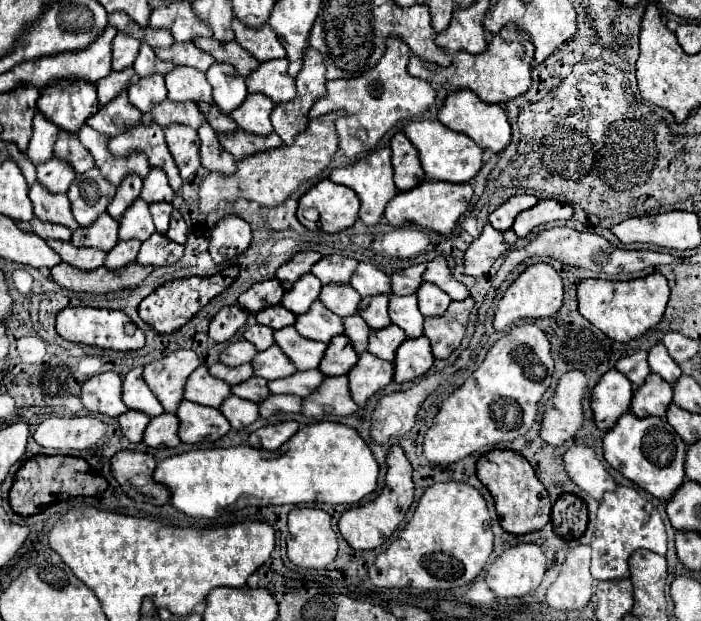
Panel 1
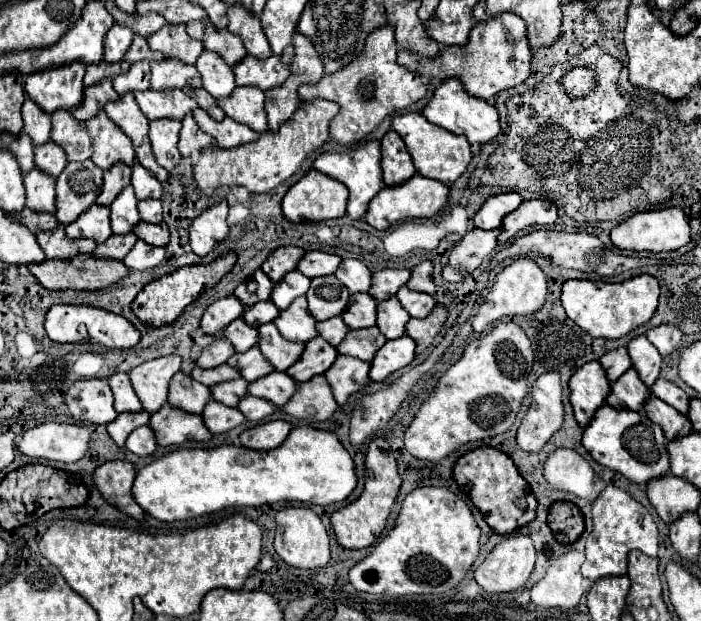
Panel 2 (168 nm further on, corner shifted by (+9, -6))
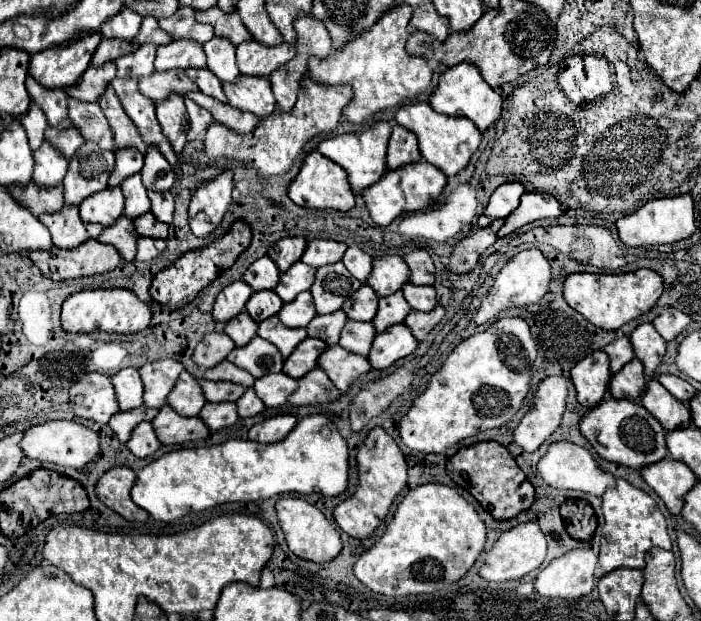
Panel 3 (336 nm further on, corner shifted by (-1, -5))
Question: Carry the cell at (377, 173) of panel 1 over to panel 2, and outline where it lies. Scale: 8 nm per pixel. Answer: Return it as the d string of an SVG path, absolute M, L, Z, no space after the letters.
M369 140L351 148L345 148L343 152L323 152L313 160L313 168L343 182L349 190L349 202L347 202L347 214L351 218L363 218L365 210L371 202L371 198L383 188L381 178L381 144L379 140Z

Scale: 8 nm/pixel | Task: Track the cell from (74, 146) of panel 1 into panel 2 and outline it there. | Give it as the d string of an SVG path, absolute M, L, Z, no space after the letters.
M57 110L57 114L51 114L51 120L51 140L65 148L69 160L85 160L93 154L89 132L83 122L71 116L69 110Z

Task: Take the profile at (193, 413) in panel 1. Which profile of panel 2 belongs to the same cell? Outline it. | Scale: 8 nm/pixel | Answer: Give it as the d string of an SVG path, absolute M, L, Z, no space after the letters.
M169 404L161 406L149 420L151 430L155 432L159 446L183 444L187 440L205 442L211 438L211 432L201 422L201 416L193 416L189 412L181 412Z

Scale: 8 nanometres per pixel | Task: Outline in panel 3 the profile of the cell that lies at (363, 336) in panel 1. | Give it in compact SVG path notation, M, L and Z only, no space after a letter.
M339 309L329 315L317 315L315 321L309 323L307 333L309 333L309 337L323 339L327 345L337 345L345 323L347 323L347 315L345 315L345 311Z

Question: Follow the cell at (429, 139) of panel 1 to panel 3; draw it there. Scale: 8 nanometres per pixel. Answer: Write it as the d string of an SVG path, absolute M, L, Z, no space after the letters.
M409 103L405 107L401 107L395 115L395 121L413 131L419 139L419 149L421 149L421 157L439 167L447 177L457 175L459 171L463 171L467 167L467 163L471 161L473 153L479 149L481 143L481 133L479 129L475 129L475 125L471 121L467 121L465 117L447 117L447 115L439 115L431 109L429 103Z

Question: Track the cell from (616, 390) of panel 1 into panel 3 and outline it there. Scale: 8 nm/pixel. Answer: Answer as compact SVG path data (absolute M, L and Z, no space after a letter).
M595 351L593 355L579 361L571 369L571 379L577 389L577 401L587 409L597 407L605 399L611 379L607 353Z

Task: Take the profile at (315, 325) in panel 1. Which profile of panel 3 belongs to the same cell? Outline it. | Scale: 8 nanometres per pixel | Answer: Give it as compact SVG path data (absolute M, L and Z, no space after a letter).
M309 291L299 293L299 297L295 297L295 301L285 303L283 309L279 311L279 319L283 321L283 325L287 327L307 327L311 323L311 319L317 315L315 305L313 305L313 297Z

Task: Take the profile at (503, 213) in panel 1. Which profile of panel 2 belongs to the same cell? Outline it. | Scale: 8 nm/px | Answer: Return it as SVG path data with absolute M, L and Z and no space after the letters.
M505 192L505 194L497 194L497 196L487 198L473 218L475 228L481 228L481 230L499 228L505 214L513 212L521 202L523 202L523 198L517 192Z

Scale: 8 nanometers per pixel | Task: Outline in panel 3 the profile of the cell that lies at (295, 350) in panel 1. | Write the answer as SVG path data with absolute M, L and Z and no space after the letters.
M273 315L271 319L261 321L257 335L263 337L263 339L267 339L269 343L273 343L281 351L283 359L287 359L295 351L295 347L299 345L299 341L307 339L307 331L305 329L289 329L289 327L285 327L279 321L277 315Z

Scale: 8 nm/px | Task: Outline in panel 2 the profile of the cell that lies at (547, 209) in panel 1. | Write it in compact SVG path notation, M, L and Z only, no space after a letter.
M525 200L525 202L521 202L521 206L517 210L509 212L503 218L503 224L501 224L503 232L497 240L499 240L499 244L503 244L527 226L553 224L555 220L557 220L557 208L551 202L547 202L547 200Z

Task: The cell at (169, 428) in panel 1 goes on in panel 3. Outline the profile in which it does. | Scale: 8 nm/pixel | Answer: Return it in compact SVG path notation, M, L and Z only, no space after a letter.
M143 421L143 423L139 423L135 427L131 439L127 441L127 447L137 457L149 457L149 455L153 455L161 447L161 443L159 443L159 439L155 435L153 425L147 423L147 421Z

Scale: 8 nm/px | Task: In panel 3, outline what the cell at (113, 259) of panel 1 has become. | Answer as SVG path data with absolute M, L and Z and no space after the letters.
M119 217L119 221L115 225L105 227L103 233L99 235L99 241L107 243L107 245L113 245L125 261L135 259L137 239L139 239L139 235L135 231L135 225L127 217Z

